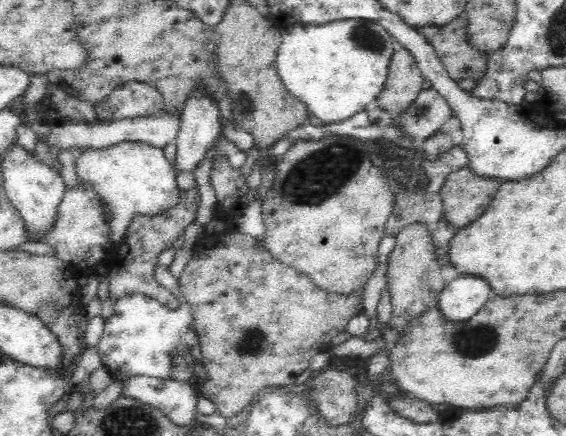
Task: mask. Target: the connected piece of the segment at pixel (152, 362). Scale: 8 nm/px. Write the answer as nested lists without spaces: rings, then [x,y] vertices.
[[[162,265],[157,267],[155,277],[163,287],[178,298],[180,304],[171,308],[158,298],[139,292],[127,292],[123,297],[114,300],[115,314],[105,319],[104,333],[97,352],[101,366],[109,368],[115,379],[131,380],[137,377],[167,379],[171,369],[171,362],[168,359],[170,351],[179,346],[184,353],[185,348],[190,349],[197,341],[193,330],[190,329],[193,328],[190,305],[182,296],[179,281]]]

